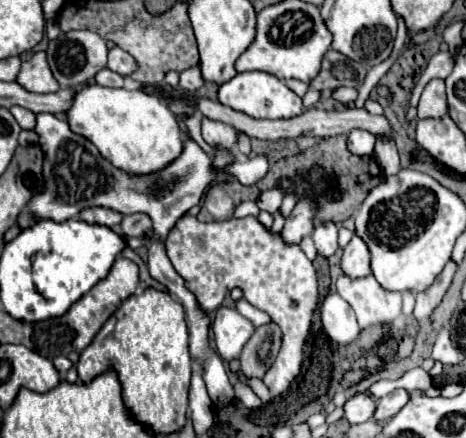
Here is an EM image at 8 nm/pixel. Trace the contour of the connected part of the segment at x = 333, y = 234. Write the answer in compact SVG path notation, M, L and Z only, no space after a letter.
M318 223L312 233L312 239L318 255L328 259L338 249L338 227L334 223Z

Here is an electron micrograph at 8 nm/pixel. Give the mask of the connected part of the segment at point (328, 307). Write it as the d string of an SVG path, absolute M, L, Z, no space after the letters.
M330 293L322 301L320 315L322 315L324 331L332 341L346 345L346 343L352 343L354 339L358 339L360 327L356 323L356 315L354 315L352 307L348 307L348 303L338 293Z

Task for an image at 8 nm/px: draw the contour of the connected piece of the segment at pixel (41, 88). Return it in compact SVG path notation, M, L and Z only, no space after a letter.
M34 53L26 63L22 63L16 83L30 93L56 93L60 89L58 81L52 77L44 53Z

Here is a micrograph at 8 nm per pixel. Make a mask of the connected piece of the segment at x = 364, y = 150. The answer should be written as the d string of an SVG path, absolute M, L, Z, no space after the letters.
M356 129L356 131L348 133L348 149L350 149L350 153L354 153L358 157L372 155L374 141L376 141L374 135L370 131L364 131L364 129Z

